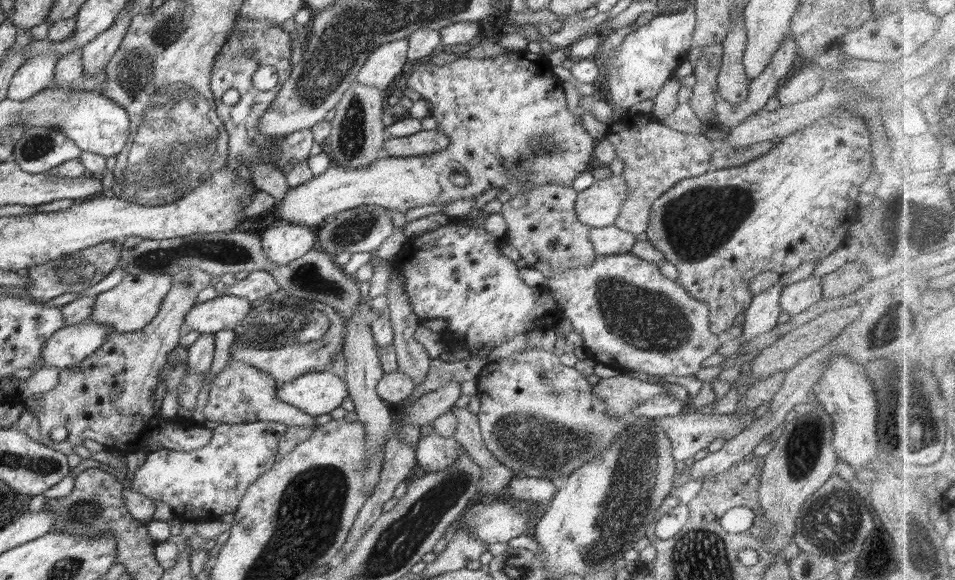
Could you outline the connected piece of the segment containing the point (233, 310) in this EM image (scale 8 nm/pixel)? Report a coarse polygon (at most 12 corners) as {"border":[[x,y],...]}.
{"border":[[224,294],[186,313],[183,330],[234,330],[254,309]]}

